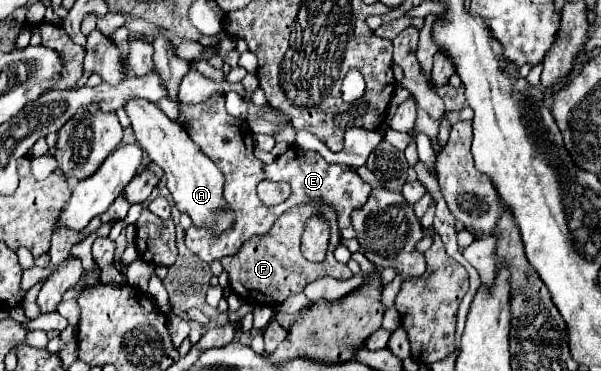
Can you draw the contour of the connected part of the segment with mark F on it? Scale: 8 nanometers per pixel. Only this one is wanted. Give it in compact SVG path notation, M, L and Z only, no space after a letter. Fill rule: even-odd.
M297 206L287 210L271 228L271 232L267 236L263 236L263 240L255 240L255 244L247 244L247 248L239 250L239 256L229 256L223 258L223 270L229 274L229 288L245 302L251 304L251 298L255 300L255 304L269 304L269 306L279 306L287 296L303 292L303 288L309 282L315 282L317 278L323 276L333 276L337 280L347 280L353 276L353 272L347 268L347 264L341 264L333 258L333 250L341 244L341 236L337 230L337 212L329 206ZM315 212L323 214L325 220L331 224L331 242L329 242L329 250L327 250L327 258L323 264L311 264L307 260L303 260L301 252L299 252L299 240L303 234L303 224L315 216Z

